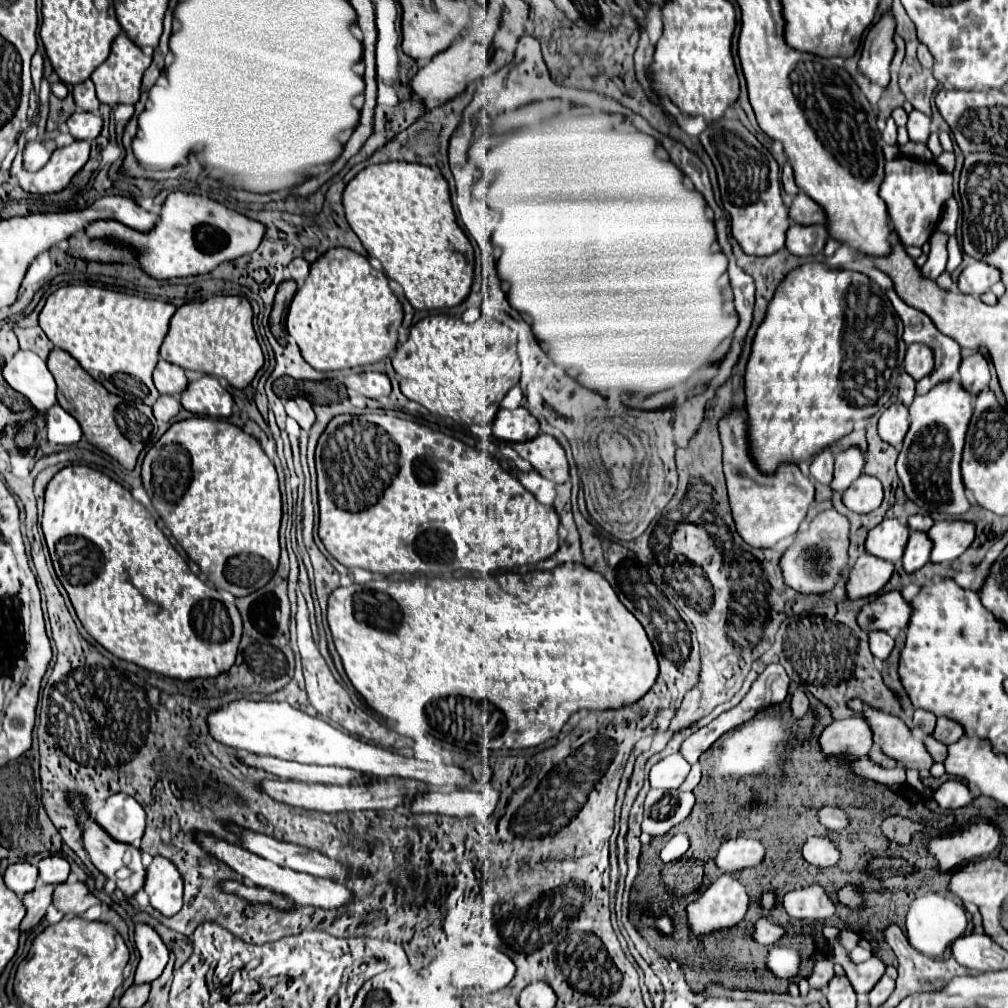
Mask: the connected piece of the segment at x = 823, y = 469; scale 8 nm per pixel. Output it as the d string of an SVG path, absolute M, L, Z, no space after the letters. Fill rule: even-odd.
M823 450L811 462L811 476L821 484L831 484L833 478L833 452Z

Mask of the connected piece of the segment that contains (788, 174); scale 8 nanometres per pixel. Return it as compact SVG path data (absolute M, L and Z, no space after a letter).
M789 164L783 166L783 174L781 174L781 182L783 182L783 190L789 194L789 196L795 196L799 192L799 188L795 186L795 180L793 180L793 170Z

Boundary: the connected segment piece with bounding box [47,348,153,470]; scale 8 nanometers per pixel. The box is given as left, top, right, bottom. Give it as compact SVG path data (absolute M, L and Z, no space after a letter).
M53 348L51 354L49 354L49 360L47 360L47 366L49 366L49 370L51 370L51 374L57 382L61 406L81 424L83 436L93 446L97 446L99 450L103 450L111 458L115 458L123 468L133 470L135 464L137 464L137 458L139 458L141 450L145 448L145 444L151 436L151 430L153 430L151 408L141 406L141 404L129 404L127 400L107 392L65 350Z

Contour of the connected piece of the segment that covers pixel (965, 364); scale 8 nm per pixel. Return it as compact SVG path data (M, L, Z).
M973 352L971 356L963 358L959 366L959 380L961 380L961 386L973 396L983 392L989 386L989 364L985 354Z

